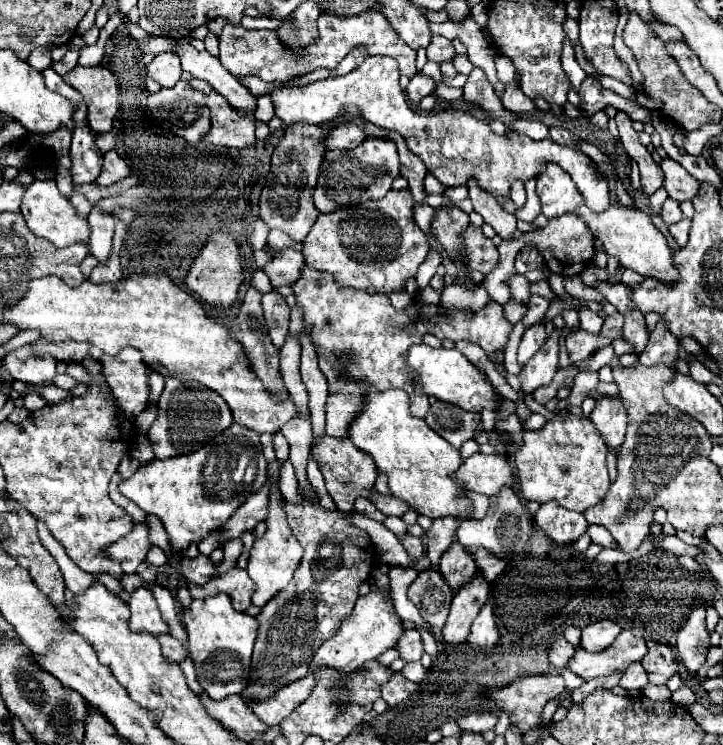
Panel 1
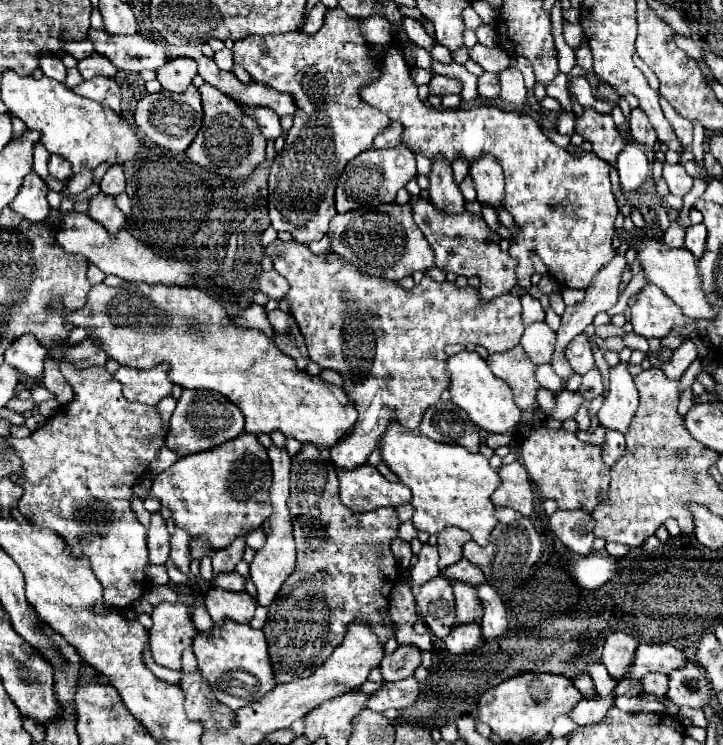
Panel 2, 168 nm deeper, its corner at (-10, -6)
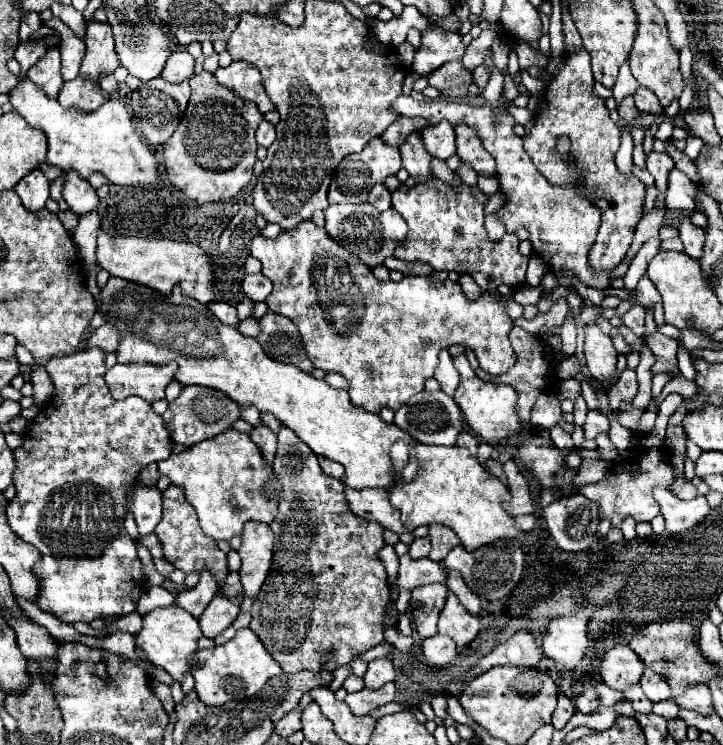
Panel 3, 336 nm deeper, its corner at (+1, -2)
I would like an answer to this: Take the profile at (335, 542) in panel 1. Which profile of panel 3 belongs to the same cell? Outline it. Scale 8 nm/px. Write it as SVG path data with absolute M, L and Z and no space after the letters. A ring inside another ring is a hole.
M285 425L279 429L273 471L283 483L279 513L271 523L275 533L273 565L251 607L253 619L249 629L261 639L265 649L285 673L295 673L301 669L333 671L347 665L355 655L383 643L381 621L389 601L387 573L377 559L377 551L385 545L381 541L383 529L371 521L361 521L355 513L351 513L343 493L345 485L339 479L325 477L317 455Z

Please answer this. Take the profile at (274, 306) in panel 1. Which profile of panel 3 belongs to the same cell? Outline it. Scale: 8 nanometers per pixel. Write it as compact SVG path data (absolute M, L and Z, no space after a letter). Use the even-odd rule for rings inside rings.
M265 313L263 319L259 321L259 327L261 333L257 341L261 343L267 357L281 363L297 365L305 373L313 373L315 367L305 355L301 335L297 333L297 327L287 317L281 317L277 313Z

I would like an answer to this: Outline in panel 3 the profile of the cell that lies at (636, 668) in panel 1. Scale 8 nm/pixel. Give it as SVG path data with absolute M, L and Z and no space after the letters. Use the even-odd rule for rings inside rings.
M649 667L645 669L645 673L641 677L641 687L643 687L643 691L651 703L671 699L671 689L669 689L667 681L661 675L657 675L655 671L651 671Z

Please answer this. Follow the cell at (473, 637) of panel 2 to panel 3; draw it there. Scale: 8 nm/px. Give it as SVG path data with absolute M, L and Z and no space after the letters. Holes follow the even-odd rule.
M433 635L429 639L423 639L421 651L427 663L433 667L447 667L457 657L453 641L449 641L449 637L445 635Z

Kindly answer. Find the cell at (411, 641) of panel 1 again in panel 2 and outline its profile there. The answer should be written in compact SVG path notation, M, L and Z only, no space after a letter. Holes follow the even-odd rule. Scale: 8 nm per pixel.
M400 645L394 653L388 653L380 663L382 679L398 681L412 677L418 665L422 665L422 651L414 645Z

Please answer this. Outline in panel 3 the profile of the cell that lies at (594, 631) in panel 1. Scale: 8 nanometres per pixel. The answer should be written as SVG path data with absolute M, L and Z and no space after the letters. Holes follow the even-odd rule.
M623 643L611 645L601 659L601 679L607 687L615 691L627 691L631 685L639 683L645 663L639 655Z

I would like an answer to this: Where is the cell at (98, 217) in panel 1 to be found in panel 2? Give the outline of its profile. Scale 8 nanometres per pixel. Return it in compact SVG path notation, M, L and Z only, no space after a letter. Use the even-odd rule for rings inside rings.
M100 193L100 195L92 197L88 213L92 215L94 221L102 223L110 235L116 235L120 229L126 227L126 215L116 207L114 197L110 197L110 195Z

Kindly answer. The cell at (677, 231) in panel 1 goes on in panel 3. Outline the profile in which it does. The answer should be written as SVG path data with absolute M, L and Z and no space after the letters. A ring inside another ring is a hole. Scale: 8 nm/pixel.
M683 219L681 227L679 227L679 235L685 245L685 253L693 259L701 259L703 245L705 245L705 231L695 227L689 219Z

